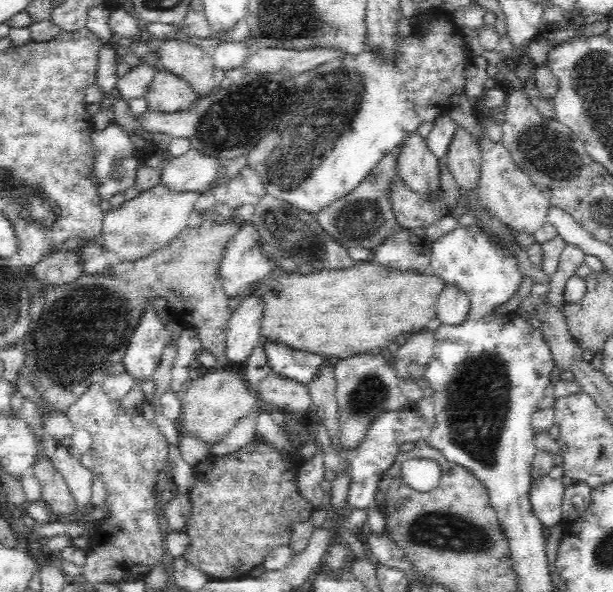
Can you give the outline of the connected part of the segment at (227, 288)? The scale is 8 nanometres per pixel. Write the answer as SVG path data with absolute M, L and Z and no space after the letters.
M253 221L240 222L220 258L218 272L225 294L232 297L241 287L265 279L271 269L272 262L265 256L259 229Z

